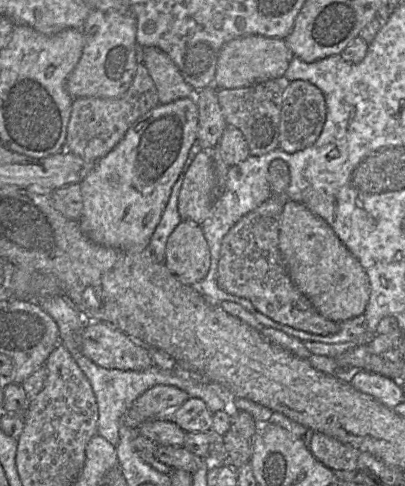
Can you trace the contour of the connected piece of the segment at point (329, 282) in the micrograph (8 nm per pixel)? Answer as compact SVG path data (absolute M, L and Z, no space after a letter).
M288 201L280 219L279 250L293 284L324 318L342 323L364 314L370 298L368 275L325 220L313 214L304 205Z

